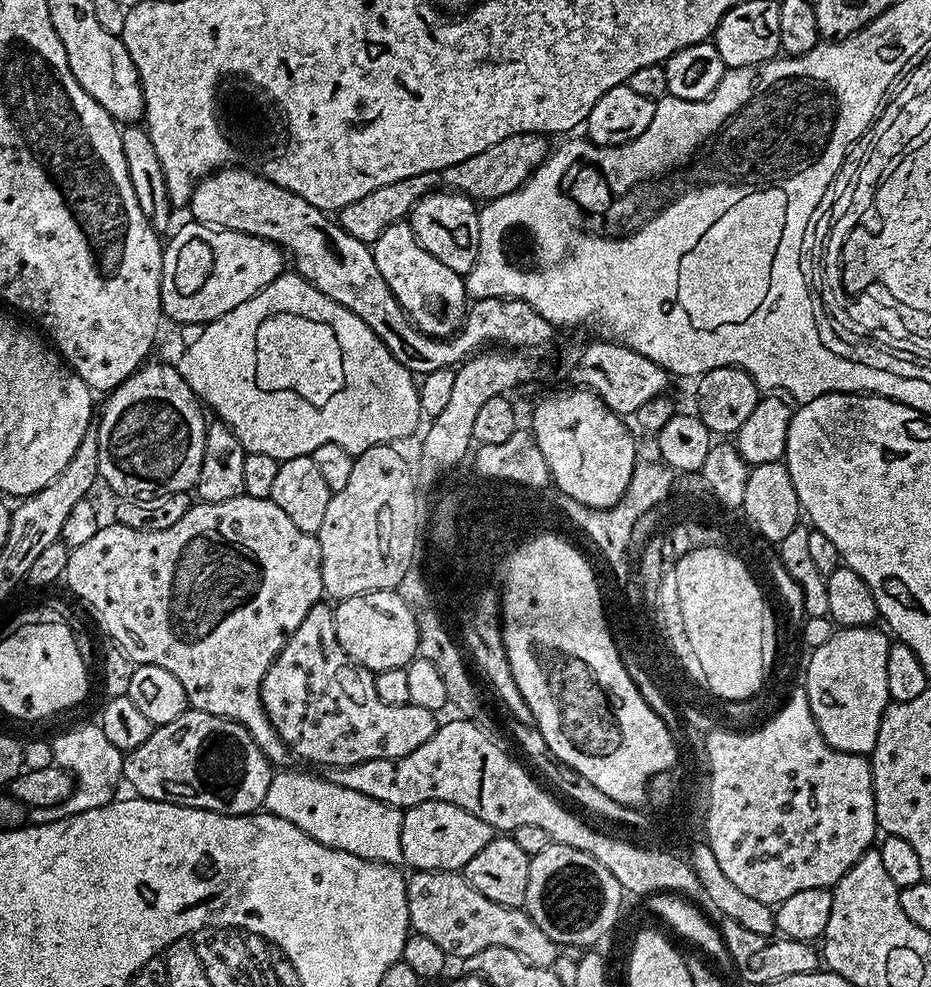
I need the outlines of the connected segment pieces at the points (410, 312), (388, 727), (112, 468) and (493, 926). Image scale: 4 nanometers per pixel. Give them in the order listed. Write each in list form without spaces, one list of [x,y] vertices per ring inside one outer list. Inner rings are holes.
[[[411,223],[392,224],[382,230],[375,244],[371,245],[371,250],[378,270],[386,280],[386,286],[419,332],[437,338],[455,336],[459,332],[470,300],[465,277],[450,270],[450,266],[438,262],[434,254],[427,252],[418,242]]]
[[[324,602],[313,606],[298,626],[285,639],[284,648],[272,660],[260,686],[260,697],[277,735],[293,757],[301,756],[312,764],[324,764],[325,769],[345,768],[378,758],[397,760],[410,750],[418,750],[436,733],[437,713],[411,702],[402,706],[390,706],[378,698],[376,677],[370,669],[350,659],[336,637],[336,614]]]
[[[152,363],[137,368],[133,376],[113,388],[107,397],[109,400],[104,413],[98,416],[99,479],[108,483],[117,492],[117,497],[125,500],[149,500],[162,494],[195,489],[198,470],[202,470],[206,446],[205,409],[182,378],[179,367]]]
[[[413,871],[407,877],[408,881],[408,923],[411,931],[417,936],[425,936],[442,946],[445,957],[457,956],[462,962],[474,954],[482,954],[482,950],[491,948],[505,948],[514,950],[533,968],[551,968],[552,964],[562,954],[561,949],[552,941],[550,934],[538,927],[538,922],[530,918],[524,908],[498,906],[498,902],[490,902],[486,894],[478,894],[474,886],[468,884],[468,879],[460,872],[421,872]]]

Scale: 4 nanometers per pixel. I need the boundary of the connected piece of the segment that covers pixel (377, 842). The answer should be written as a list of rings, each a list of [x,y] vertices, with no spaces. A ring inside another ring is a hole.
[[[280,770],[273,775],[270,782],[270,790],[266,790],[266,802],[264,808],[271,812],[273,816],[278,818],[286,818],[286,822],[294,822],[294,826],[298,826],[300,830],[305,832],[310,838],[314,838],[319,844],[325,844],[331,848],[337,848],[343,852],[349,852],[355,856],[361,856],[363,860],[380,860],[383,864],[399,865],[404,859],[402,854],[402,842],[400,841],[400,831],[402,830],[402,822],[404,821],[401,809],[392,808],[389,804],[378,802],[374,798],[370,798],[366,794],[358,794],[358,790],[346,790],[342,786],[338,786],[332,780],[325,778],[323,775],[311,776],[308,772],[284,772],[288,770]]]

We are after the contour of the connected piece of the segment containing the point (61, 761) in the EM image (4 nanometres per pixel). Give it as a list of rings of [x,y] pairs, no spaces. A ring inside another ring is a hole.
[[[99,723],[80,724],[77,728],[62,733],[61,736],[53,735],[51,741],[55,767],[64,768],[72,775],[74,787],[70,796],[58,806],[31,809],[32,824],[49,824],[79,812],[106,806],[111,800],[117,799],[116,787],[121,787],[122,784],[125,753],[119,752],[106,739],[106,734],[102,734]]]

